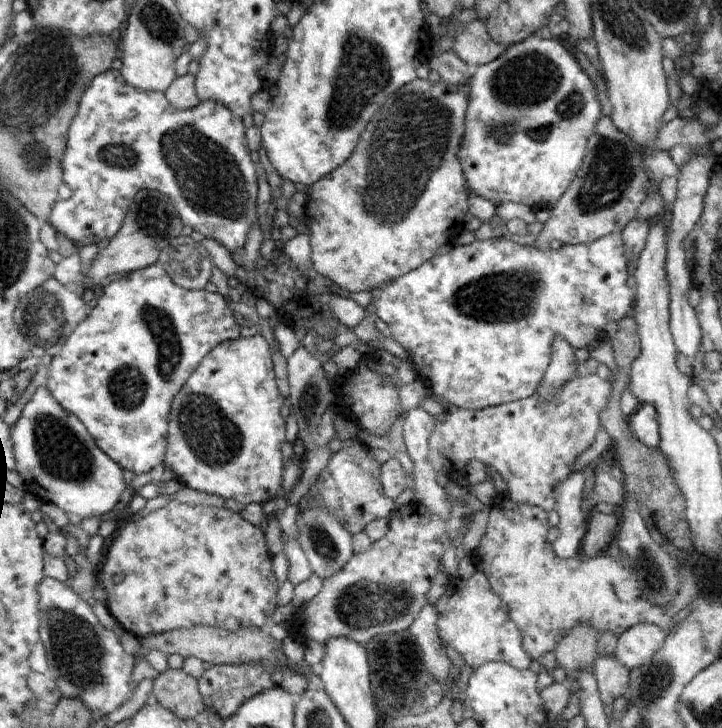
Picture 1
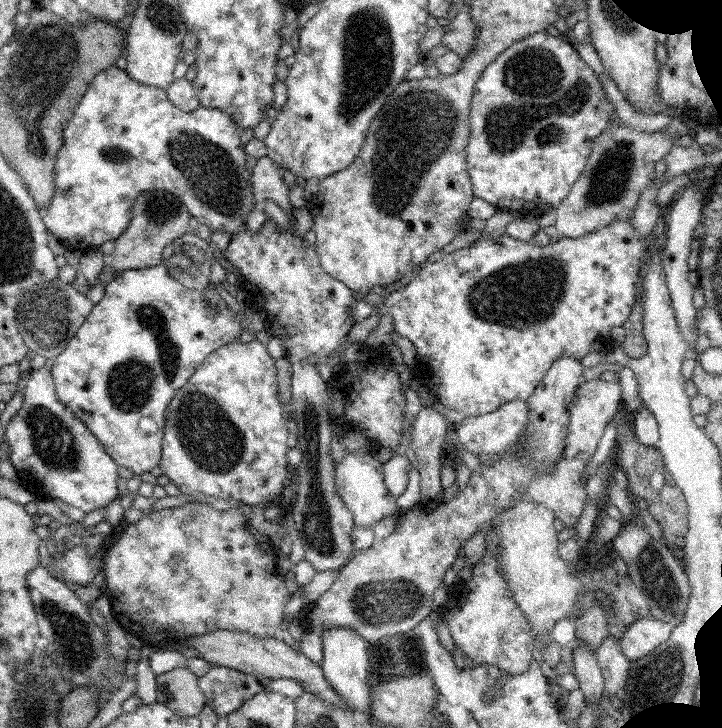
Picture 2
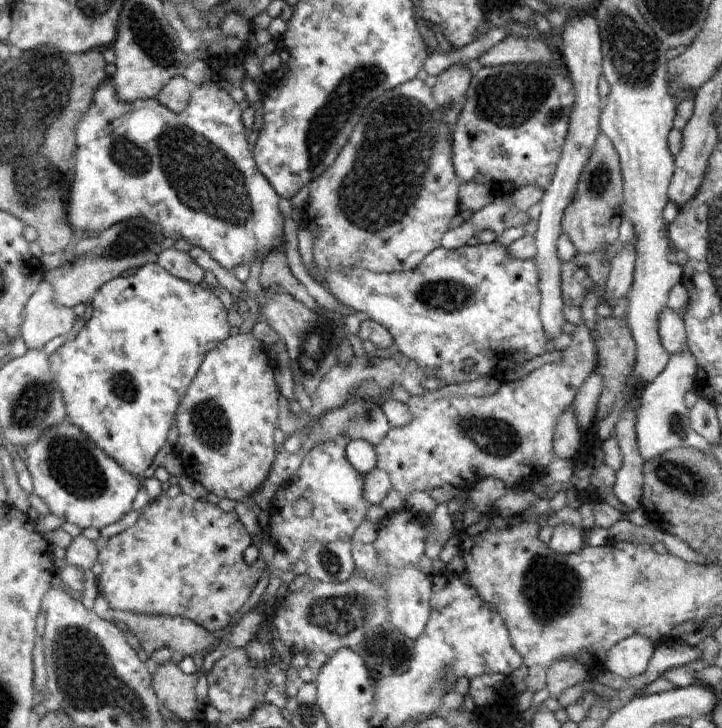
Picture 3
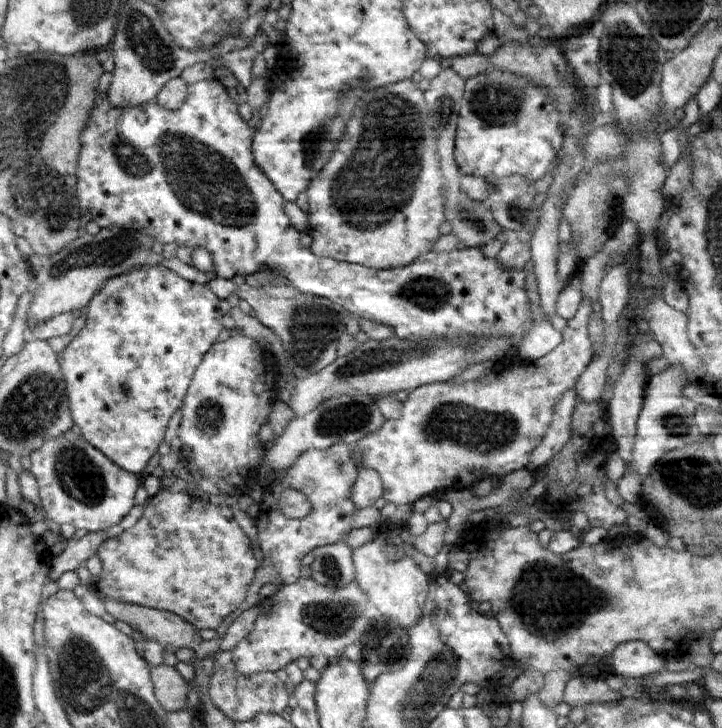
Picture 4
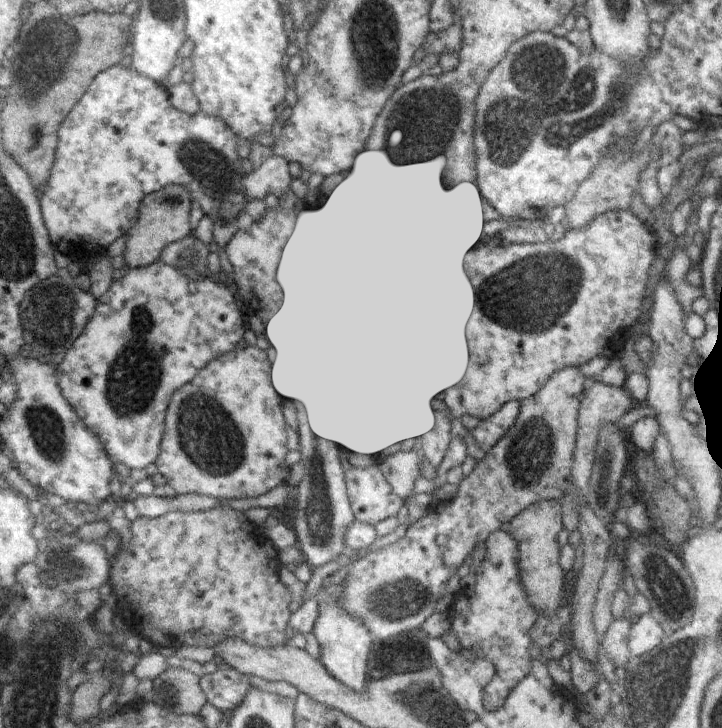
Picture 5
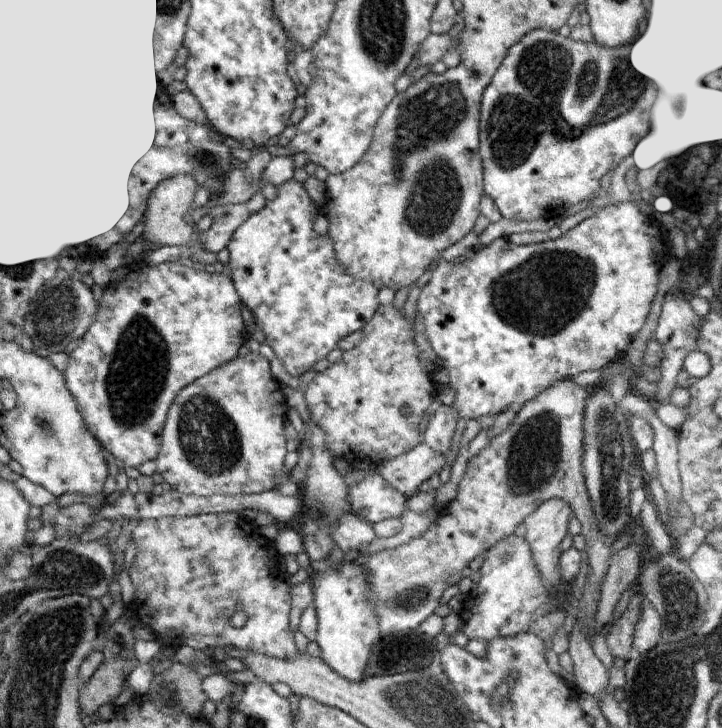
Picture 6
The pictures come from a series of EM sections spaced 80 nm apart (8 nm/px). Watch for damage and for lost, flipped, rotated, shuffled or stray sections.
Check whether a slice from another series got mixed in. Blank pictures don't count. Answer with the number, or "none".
none

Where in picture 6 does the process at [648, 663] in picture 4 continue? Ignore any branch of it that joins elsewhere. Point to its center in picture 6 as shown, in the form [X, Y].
[647, 634]

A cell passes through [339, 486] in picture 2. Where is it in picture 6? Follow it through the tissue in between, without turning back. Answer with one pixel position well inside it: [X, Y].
[376, 500]

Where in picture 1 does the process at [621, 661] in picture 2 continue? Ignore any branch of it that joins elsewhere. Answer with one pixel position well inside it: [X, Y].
[613, 680]

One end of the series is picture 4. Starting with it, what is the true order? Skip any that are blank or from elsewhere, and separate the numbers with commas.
4, 3, 1, 2, 5, 6

